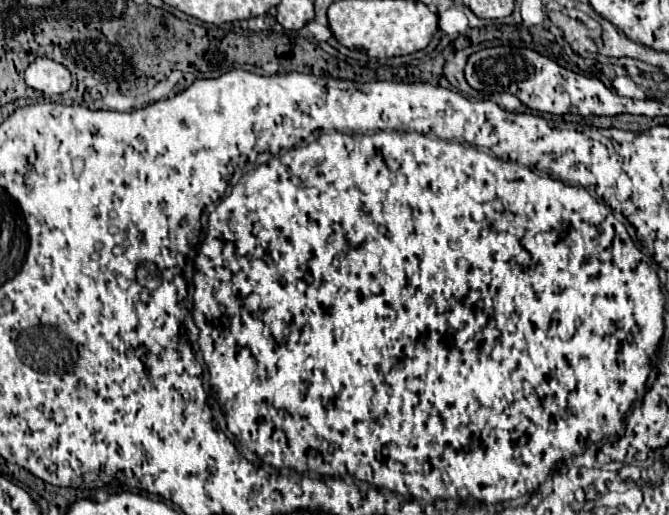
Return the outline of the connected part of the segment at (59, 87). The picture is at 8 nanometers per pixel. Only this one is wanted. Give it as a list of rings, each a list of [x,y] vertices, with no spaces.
[[[36,59],[26,69],[26,85],[46,95],[60,95],[70,89],[72,77],[70,71],[60,63],[52,63],[50,59]]]

